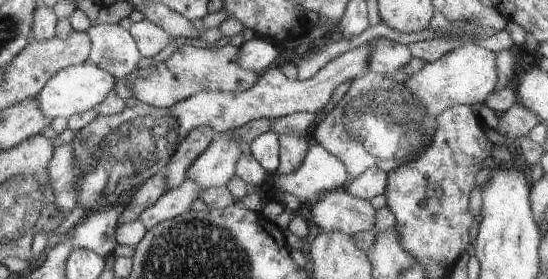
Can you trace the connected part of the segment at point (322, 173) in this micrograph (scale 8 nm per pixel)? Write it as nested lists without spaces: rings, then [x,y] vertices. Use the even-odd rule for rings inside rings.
[[[320,143],[314,144],[308,149],[303,160],[303,165],[294,172],[285,175],[270,175],[270,184],[276,188],[276,192],[294,195],[303,201],[309,198],[322,198],[322,192],[330,192],[336,189],[342,189],[349,182],[349,174],[344,163],[331,152],[328,152]]]

